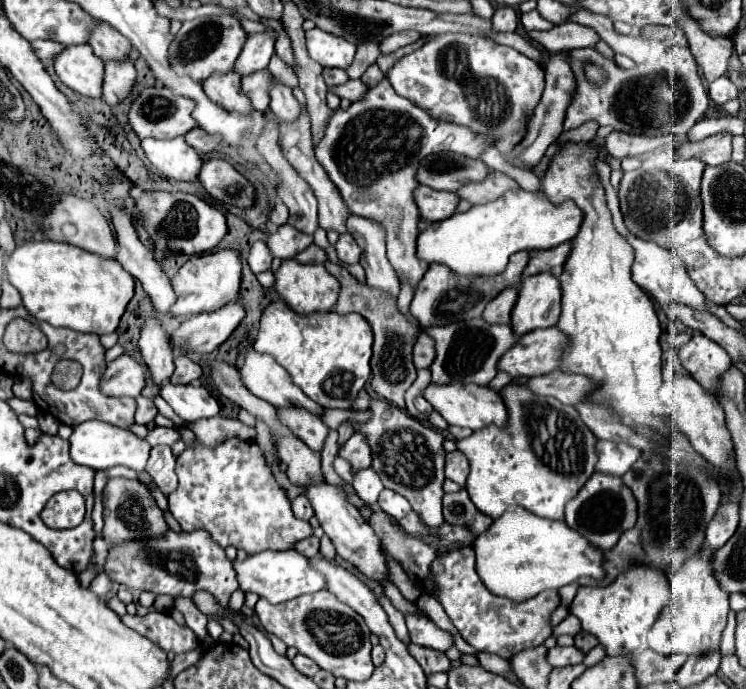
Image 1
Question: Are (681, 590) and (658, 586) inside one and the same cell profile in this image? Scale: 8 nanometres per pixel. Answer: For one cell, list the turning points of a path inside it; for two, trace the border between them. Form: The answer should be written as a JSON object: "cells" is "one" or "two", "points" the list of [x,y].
{"cells":"two","points":[[647,646],[647,634],[671,599],[671,585],[666,573]]}

